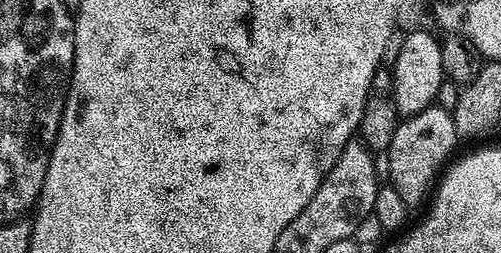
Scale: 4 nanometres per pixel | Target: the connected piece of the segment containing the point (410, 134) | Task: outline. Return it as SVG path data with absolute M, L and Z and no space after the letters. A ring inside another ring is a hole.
M432 105L426 107L421 113L406 116L393 133L393 141L389 141L385 152L387 171L391 174L390 186L394 187L400 194L401 200L408 205L419 203L423 198L426 200L429 192L436 186L441 172L456 154L455 146L460 143L461 138L454 128L452 112L445 108ZM427 190L429 190L428 195Z

